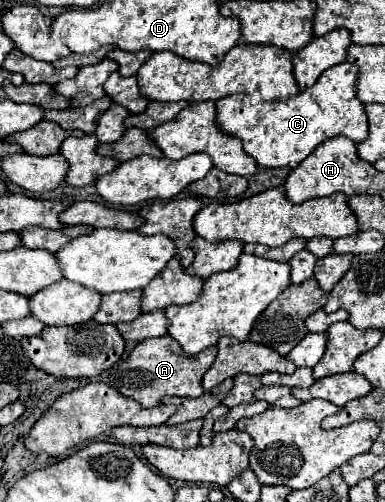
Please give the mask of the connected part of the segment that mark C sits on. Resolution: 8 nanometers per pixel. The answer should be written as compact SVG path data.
M344 62L324 70L312 88L302 90L290 100L278 98L252 104L248 94L228 94L216 102L216 122L224 132L240 136L244 152L260 166L296 166L312 154L320 142L332 136L348 136L356 144L368 138L366 110L356 96L356 78L356 66Z

